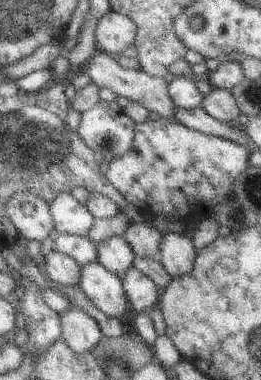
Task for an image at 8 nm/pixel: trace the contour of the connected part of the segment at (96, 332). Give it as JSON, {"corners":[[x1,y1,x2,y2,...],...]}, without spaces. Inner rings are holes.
{"corners":[[70,308,60,322,61,337,78,354,93,351,103,336,96,320,78,308]]}

